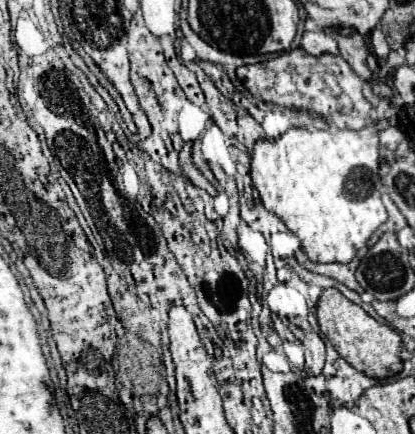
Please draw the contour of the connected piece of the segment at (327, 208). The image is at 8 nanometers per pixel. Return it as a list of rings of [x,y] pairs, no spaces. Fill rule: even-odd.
[[[373,125],[361,131],[307,131],[303,127],[291,127],[279,139],[259,139],[255,143],[251,155],[253,185],[257,185],[263,205],[281,217],[301,239],[301,247],[313,263],[349,263],[355,253],[365,247],[373,231],[387,221],[387,211],[381,203],[381,163],[377,147],[379,137]]]

